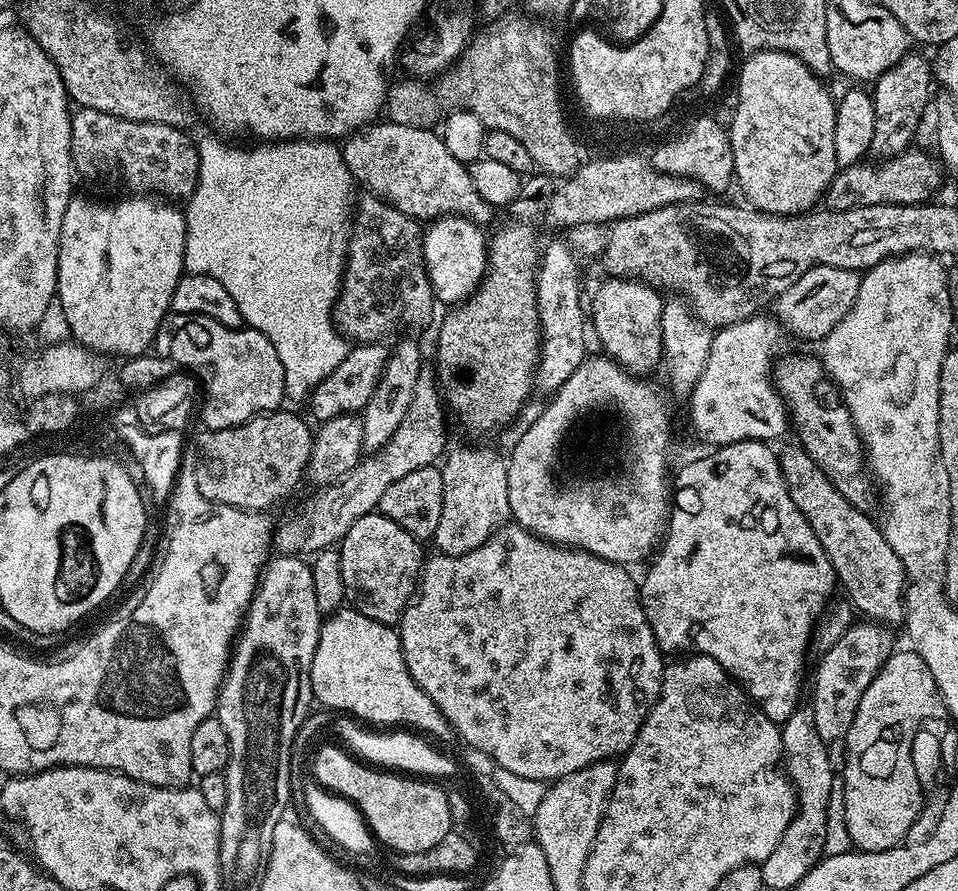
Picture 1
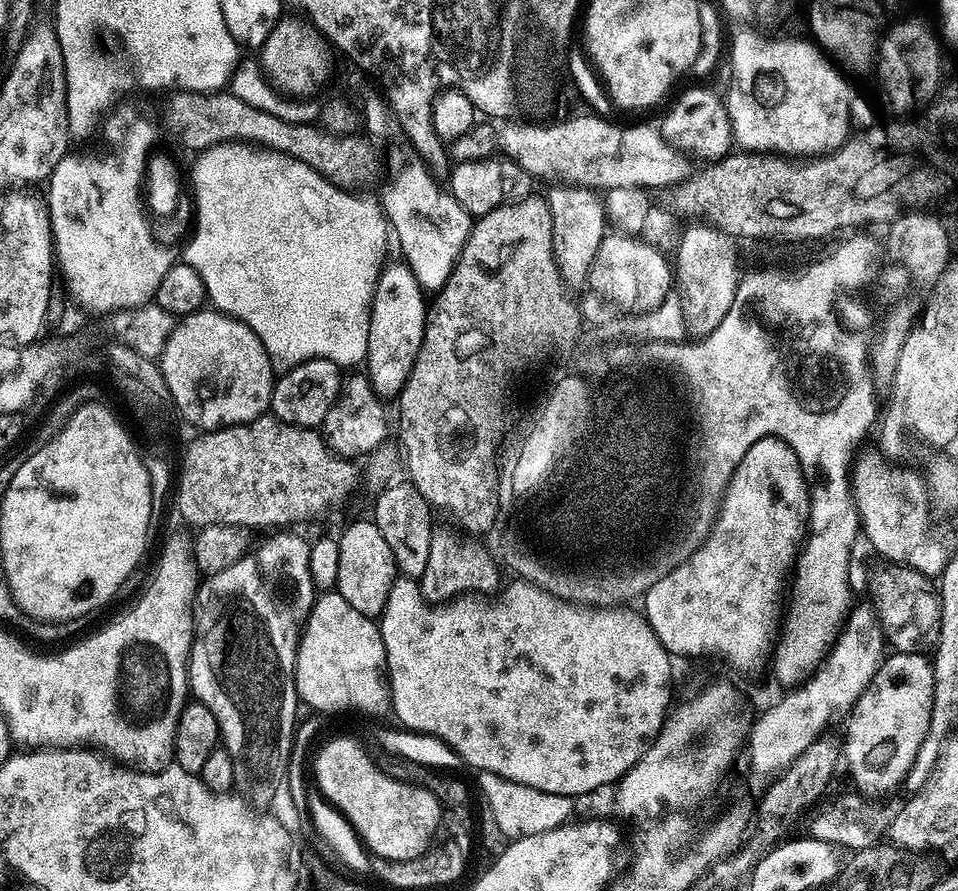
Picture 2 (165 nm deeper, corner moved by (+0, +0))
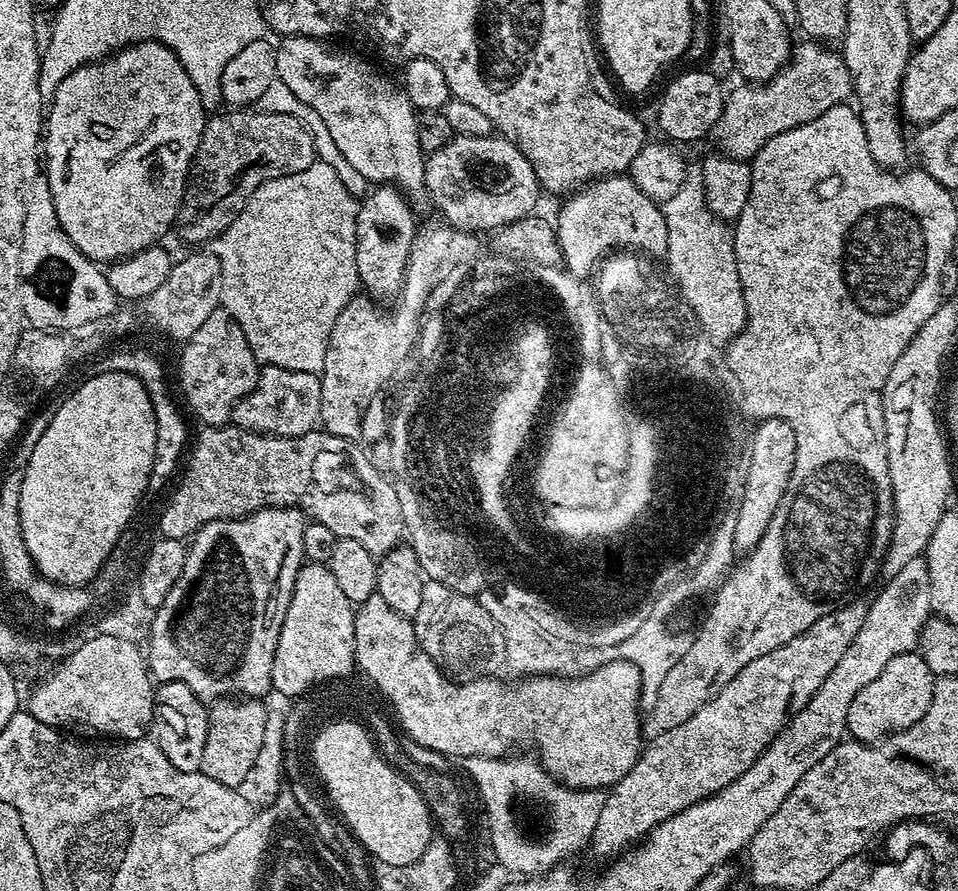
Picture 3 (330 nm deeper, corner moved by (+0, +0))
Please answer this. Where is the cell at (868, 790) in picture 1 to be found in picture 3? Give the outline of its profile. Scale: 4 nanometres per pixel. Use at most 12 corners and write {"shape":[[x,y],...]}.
{"shape":[[898,654],[850,702],[847,735],[875,742],[926,714],[936,680]]}

